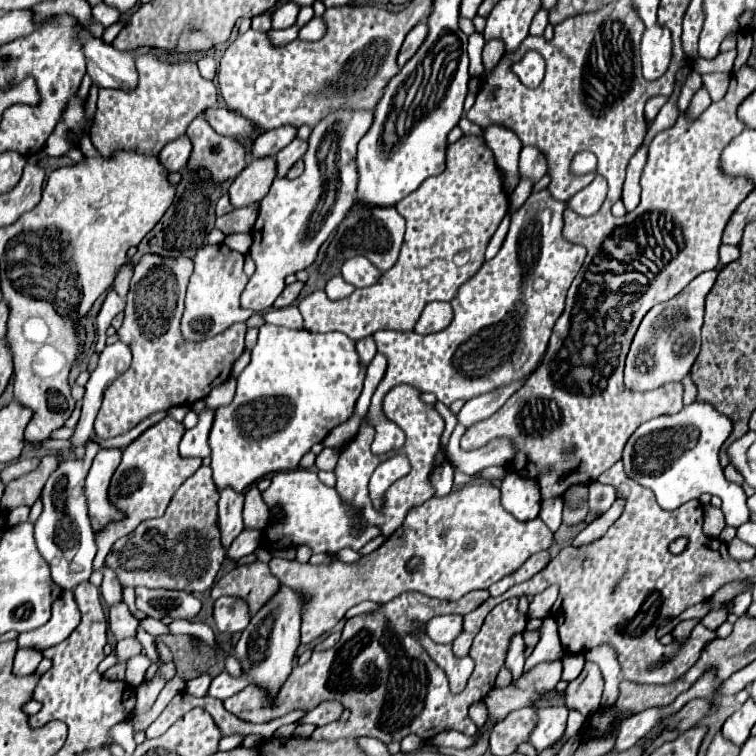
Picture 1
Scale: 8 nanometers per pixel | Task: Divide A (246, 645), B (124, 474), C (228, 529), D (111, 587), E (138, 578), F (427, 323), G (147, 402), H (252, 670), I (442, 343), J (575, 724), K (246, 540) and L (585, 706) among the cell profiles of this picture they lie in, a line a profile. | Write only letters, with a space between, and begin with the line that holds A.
A H
B
C
D
E
F
G
I
J
K
L

